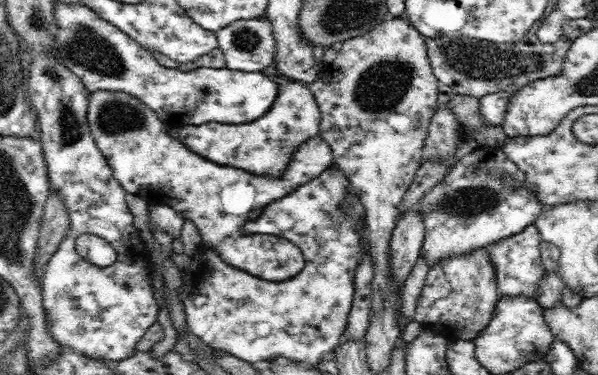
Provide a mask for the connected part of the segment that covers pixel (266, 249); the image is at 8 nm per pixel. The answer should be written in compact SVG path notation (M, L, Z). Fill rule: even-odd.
M100 90L92 93L87 120L97 147L106 158L113 176L120 181L122 188L133 195L139 195L148 203L170 205L176 211L181 212L185 219L191 220L196 225L202 236L203 245L215 250L220 258L230 264L232 268L244 270L252 276L268 281L286 280L304 270L305 258L301 248L298 248L296 244L274 235L247 235L244 233L243 227L248 221L248 214L252 209L265 207L272 201L294 192L301 184L315 179L334 164L332 149L322 137L317 135L300 144L295 150L296 152L292 154L292 160L282 177L250 176L248 172L244 172L240 168L236 168L236 170L224 168L224 166L212 164L212 160L204 160L196 152L186 150L178 137L172 137L167 133L167 125L160 121L152 108L124 92Z

